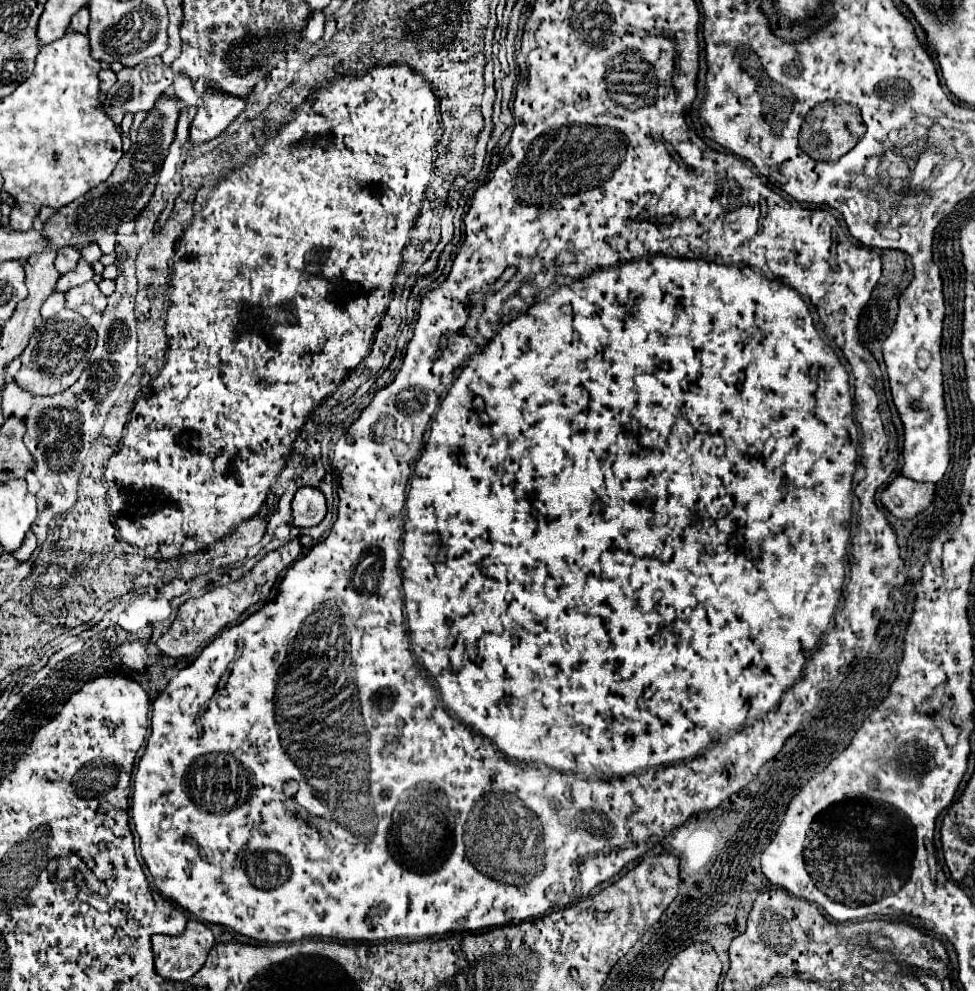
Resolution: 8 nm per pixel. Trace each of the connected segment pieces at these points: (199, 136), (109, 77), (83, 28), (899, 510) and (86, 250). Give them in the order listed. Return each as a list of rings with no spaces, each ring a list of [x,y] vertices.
[[[205,88],[203,104],[197,106],[195,118],[189,128],[191,142],[207,142],[219,136],[245,108],[245,100],[225,94],[219,88]]]
[[[101,70],[97,78],[99,78],[99,88],[101,88],[101,92],[107,92],[107,90],[115,84],[115,80],[117,80],[117,76],[115,76],[113,70]]]
[[[81,8],[81,10],[71,18],[69,30],[75,30],[75,32],[85,34],[85,32],[87,32],[87,26],[89,26],[89,10],[87,10],[87,8]]]
[[[905,476],[893,478],[881,492],[881,504],[897,518],[913,518],[925,510],[935,494],[935,484],[915,482]]]
[[[89,244],[89,246],[83,246],[83,248],[81,248],[81,258],[87,260],[89,264],[95,262],[95,260],[99,260],[101,256],[103,256],[103,254],[101,254],[101,250],[99,250],[97,244]]]

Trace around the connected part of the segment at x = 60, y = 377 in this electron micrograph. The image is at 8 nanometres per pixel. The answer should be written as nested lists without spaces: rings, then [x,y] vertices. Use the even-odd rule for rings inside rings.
[[[63,308],[53,318],[41,322],[35,328],[27,348],[21,354],[21,370],[15,374],[15,382],[35,396],[59,394],[71,384],[75,384],[75,380],[79,380],[93,348],[95,330],[83,320],[83,316]]]

